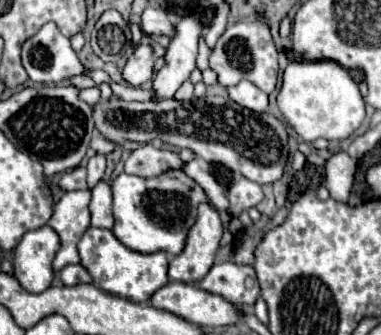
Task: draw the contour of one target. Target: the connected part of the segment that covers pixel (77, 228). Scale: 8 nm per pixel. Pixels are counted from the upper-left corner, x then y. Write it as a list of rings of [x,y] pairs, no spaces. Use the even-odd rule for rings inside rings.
[[[84,189],[84,191],[64,193],[62,199],[54,205],[54,213],[48,221],[48,225],[60,237],[60,251],[52,261],[54,271],[60,271],[70,263],[80,263],[76,245],[82,233],[90,227],[88,203],[90,203],[90,191]]]

